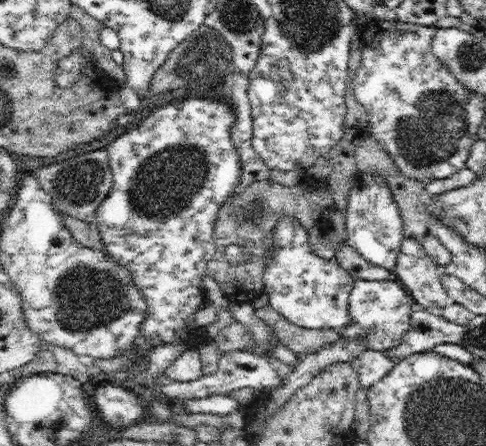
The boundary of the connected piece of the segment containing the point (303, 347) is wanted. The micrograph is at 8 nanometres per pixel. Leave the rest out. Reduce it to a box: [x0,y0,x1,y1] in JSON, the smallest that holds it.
[257,306,340,356]

